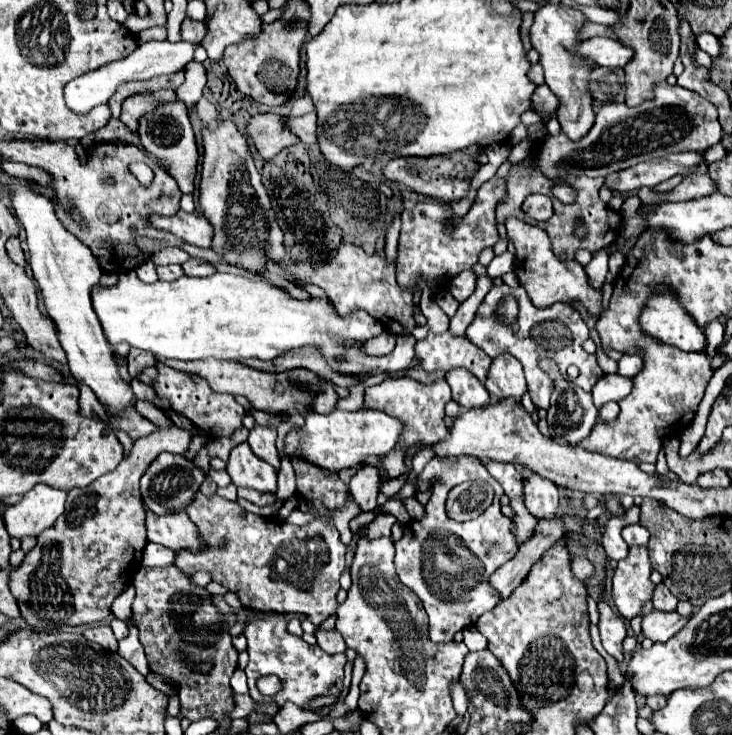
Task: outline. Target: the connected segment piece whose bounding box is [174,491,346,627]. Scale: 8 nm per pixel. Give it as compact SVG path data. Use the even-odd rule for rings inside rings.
M200 491L184 511L198 527L202 543L206 545L200 553L176 551L174 565L184 575L206 571L212 575L212 581L236 593L244 607L256 611L304 613L316 627L336 613L338 579L344 571L346 547L340 543L340 535L332 525L320 519L304 527L274 521L244 511L238 503L220 495L204 495Z

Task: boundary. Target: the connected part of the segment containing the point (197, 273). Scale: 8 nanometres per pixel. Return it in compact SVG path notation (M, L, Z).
M190 259L190 261L186 261L186 263L182 265L182 269L184 269L184 275L188 275L188 277L208 277L208 275L216 273L216 269L214 269L210 263L204 263L204 261L200 261L200 259Z

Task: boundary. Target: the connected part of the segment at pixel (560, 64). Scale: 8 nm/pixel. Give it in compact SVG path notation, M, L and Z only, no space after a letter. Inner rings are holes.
M544 5L534 13L534 23L530 27L530 43L532 49L540 53L540 65L544 69L546 85L552 89L552 93L558 97L558 111L556 117L562 125L562 131L570 139L580 139L588 129L594 125L594 99L592 93L588 93L588 81L594 67L594 61L582 55L574 55L572 49L578 47L580 41L580 31L584 29L588 17L574 7L564 7L564 5Z

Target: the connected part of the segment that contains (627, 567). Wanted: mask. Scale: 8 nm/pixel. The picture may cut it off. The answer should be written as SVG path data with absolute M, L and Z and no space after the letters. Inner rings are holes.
M630 547L626 559L622 559L614 573L614 603L622 617L632 619L640 613L644 601L652 599L652 581L650 581L650 559L646 547Z

